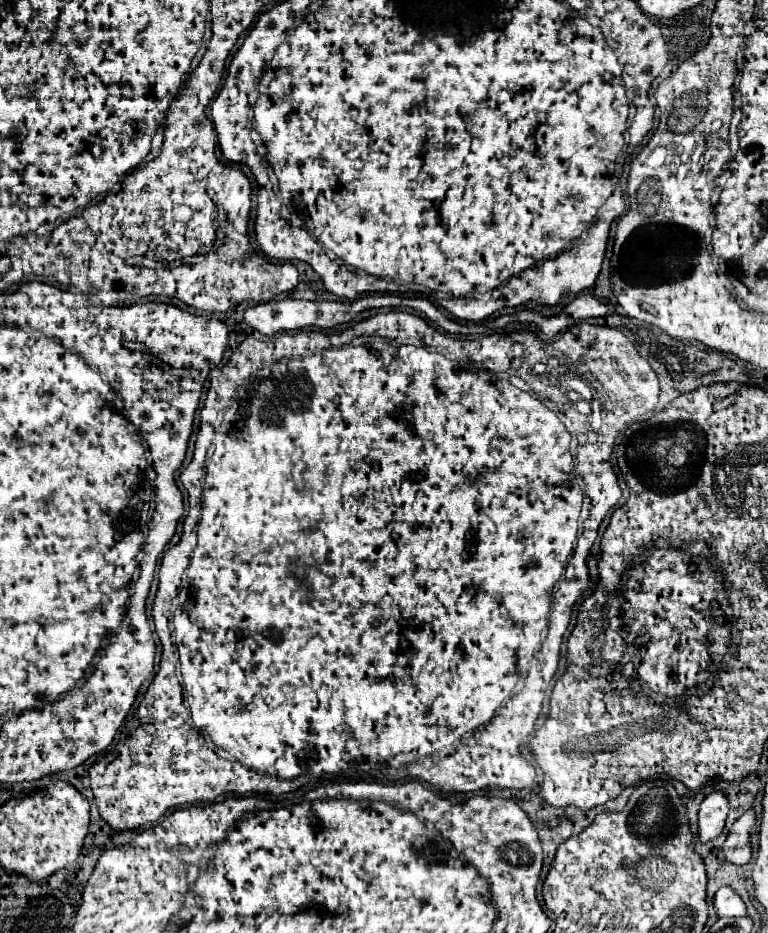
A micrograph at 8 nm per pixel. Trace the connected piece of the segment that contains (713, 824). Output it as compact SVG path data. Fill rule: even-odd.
M718 790L704 798L698 812L698 836L702 842L710 842L722 834L728 812L730 812L730 802L724 792Z

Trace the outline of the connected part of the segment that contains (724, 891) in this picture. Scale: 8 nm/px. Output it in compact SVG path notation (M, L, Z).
M722 886L716 896L714 896L714 908L716 914L722 916L744 916L746 914L746 904L738 896L738 892L730 886Z

